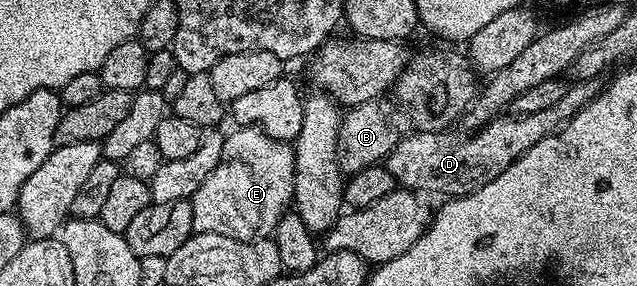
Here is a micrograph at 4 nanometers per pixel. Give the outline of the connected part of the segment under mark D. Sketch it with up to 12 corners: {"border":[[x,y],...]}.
{"border":[[600,90],[504,114],[468,139],[415,131],[385,166],[400,188],[468,195],[567,124]]}

